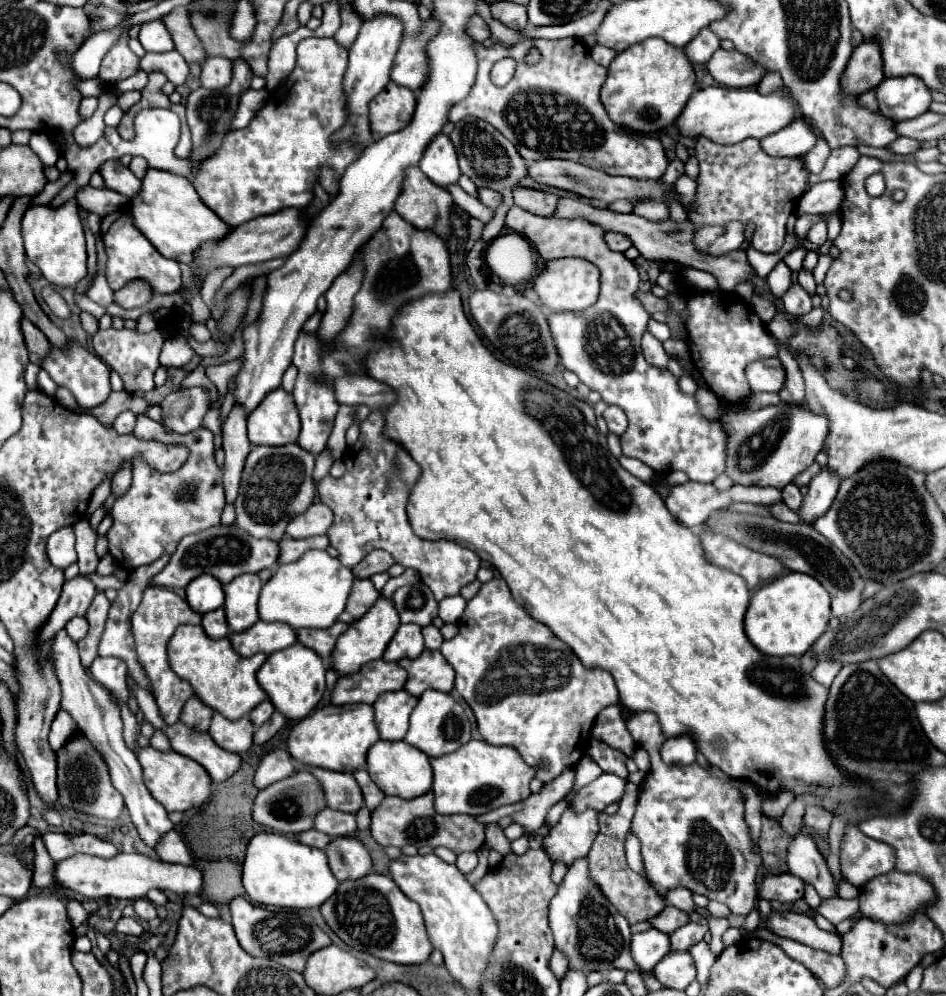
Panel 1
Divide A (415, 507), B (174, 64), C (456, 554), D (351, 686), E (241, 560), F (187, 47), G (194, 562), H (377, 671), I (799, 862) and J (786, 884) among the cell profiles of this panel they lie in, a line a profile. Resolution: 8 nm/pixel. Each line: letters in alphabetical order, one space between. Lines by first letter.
A
B
C
D H
E G
F
I
J

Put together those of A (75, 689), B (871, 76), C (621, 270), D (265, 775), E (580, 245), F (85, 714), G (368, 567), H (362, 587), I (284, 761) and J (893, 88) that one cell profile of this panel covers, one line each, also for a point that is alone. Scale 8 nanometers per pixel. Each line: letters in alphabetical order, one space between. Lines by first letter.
A F
B
C E
D I
G
H
J

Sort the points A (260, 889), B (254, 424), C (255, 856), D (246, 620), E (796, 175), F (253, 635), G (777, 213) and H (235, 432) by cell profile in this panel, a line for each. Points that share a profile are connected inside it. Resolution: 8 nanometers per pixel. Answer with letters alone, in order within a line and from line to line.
A C
B
D
E G
F
H

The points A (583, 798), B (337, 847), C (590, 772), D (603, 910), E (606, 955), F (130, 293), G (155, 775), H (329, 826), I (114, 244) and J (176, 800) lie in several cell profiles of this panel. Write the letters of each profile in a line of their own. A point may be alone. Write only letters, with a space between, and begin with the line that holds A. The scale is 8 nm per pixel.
A
B
C
D E
F
G J
H
I

